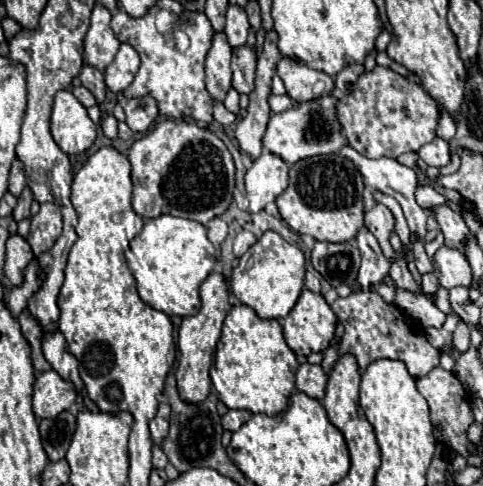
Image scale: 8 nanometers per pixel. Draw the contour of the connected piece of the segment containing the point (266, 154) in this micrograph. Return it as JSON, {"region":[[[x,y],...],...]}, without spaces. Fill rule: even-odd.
{"region":[[[266,149],[262,151],[246,173],[246,197],[250,201],[250,213],[258,213],[266,207],[266,203],[276,201],[276,197],[288,187],[288,169],[288,163],[278,155]]]}

